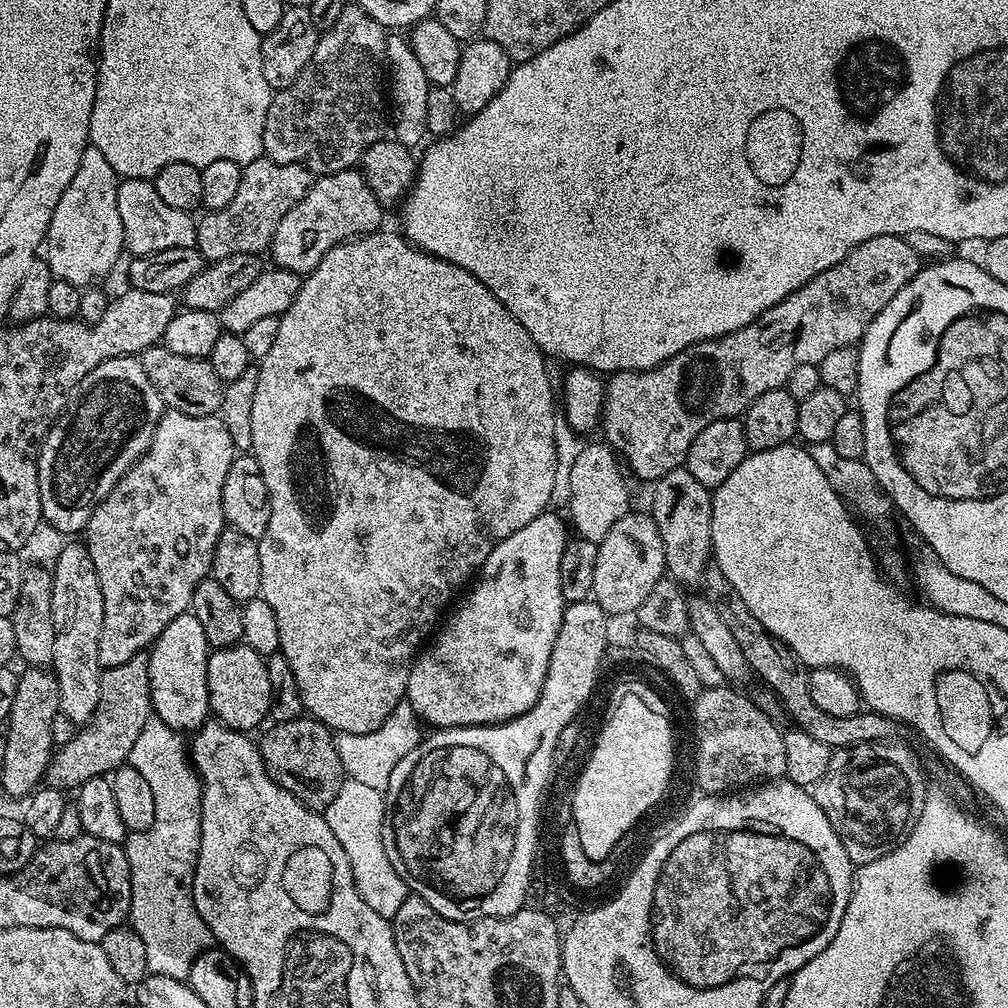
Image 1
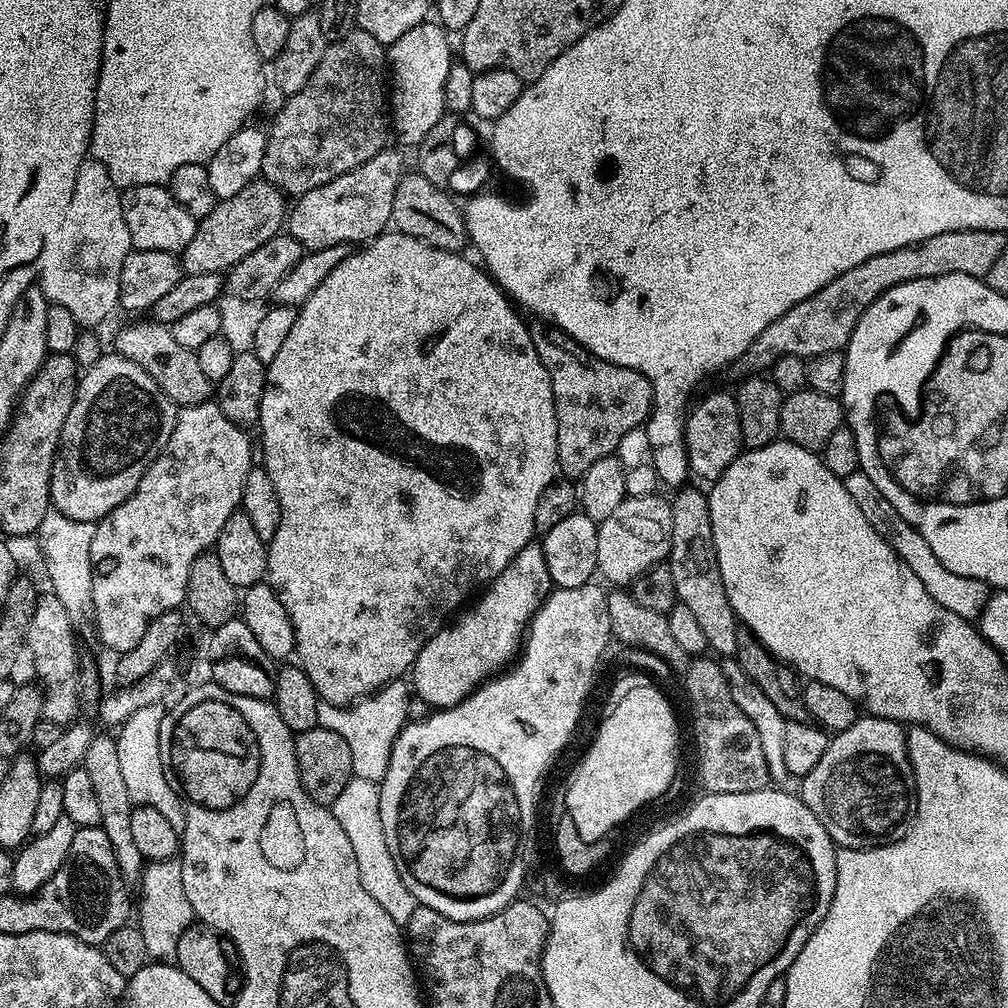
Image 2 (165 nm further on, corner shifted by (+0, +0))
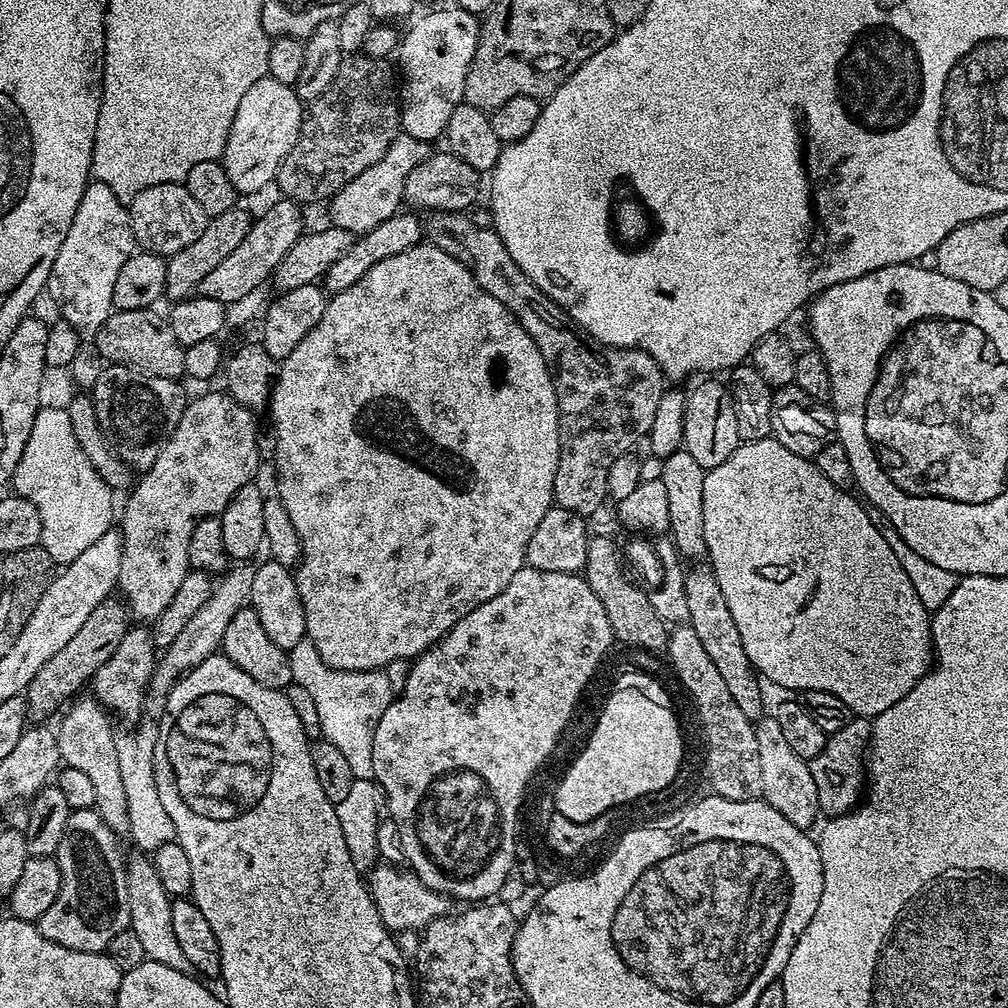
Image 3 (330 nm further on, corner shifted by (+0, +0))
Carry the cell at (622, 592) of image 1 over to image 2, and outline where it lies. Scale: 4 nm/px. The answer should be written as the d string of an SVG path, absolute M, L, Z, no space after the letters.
M629 495L614 510L610 518L598 524L598 572L612 583L612 586L631 586L644 575L651 572L661 562L667 561L668 551L672 548L672 505L660 496Z

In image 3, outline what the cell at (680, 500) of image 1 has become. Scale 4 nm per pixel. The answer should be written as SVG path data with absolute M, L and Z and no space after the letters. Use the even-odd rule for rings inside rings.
M692 566L685 571L686 599L690 605L690 618L687 627L698 634L706 655L714 661L718 675L726 681L730 694L736 705L742 709L742 714L753 722L765 715L764 696L760 693L761 677L756 668L746 658L746 650L742 646L742 637L738 635L738 626L734 626L734 617L730 615L730 606L726 606L726 597L718 586L718 578L712 573L711 567ZM704 567L704 568L700 568Z

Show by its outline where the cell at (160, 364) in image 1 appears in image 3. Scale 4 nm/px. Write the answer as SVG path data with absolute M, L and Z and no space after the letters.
M143 308L133 312L113 311L104 325L96 331L96 348L101 358L108 364L121 364L123 368L135 368L154 378L170 378L179 381L184 376L184 345L174 338L167 319L152 308Z

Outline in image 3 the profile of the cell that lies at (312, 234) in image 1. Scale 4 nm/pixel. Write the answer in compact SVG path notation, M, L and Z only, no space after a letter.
M403 134L396 136L390 150L386 150L386 154L382 154L382 158L374 162L374 166L366 166L366 170L362 170L358 178L346 182L342 190L338 190L330 197L327 207L329 206L328 212L332 215L331 223L337 224L342 230L350 230L353 234L363 234L389 220L401 211L405 203L403 187L406 178L410 175L410 170L422 163L429 155L429 141Z

